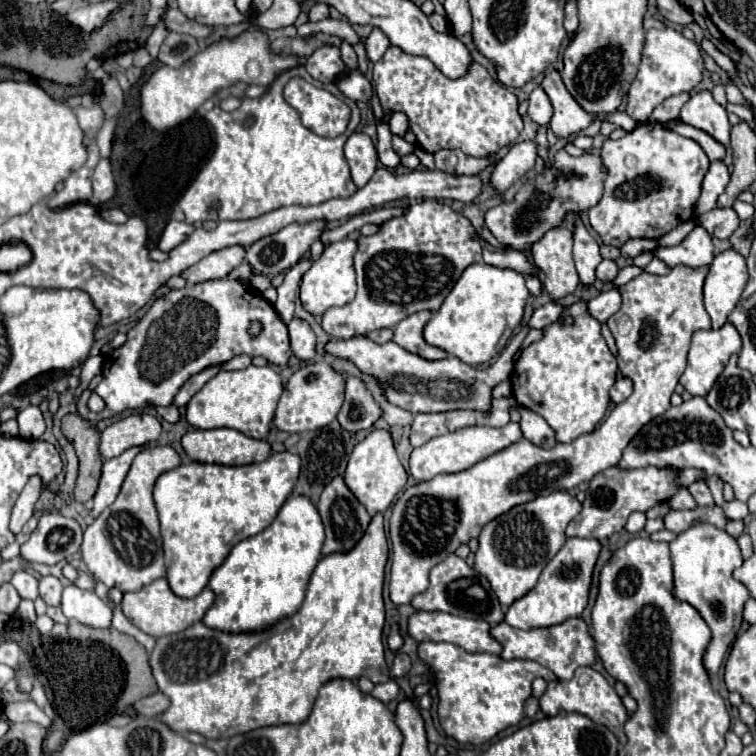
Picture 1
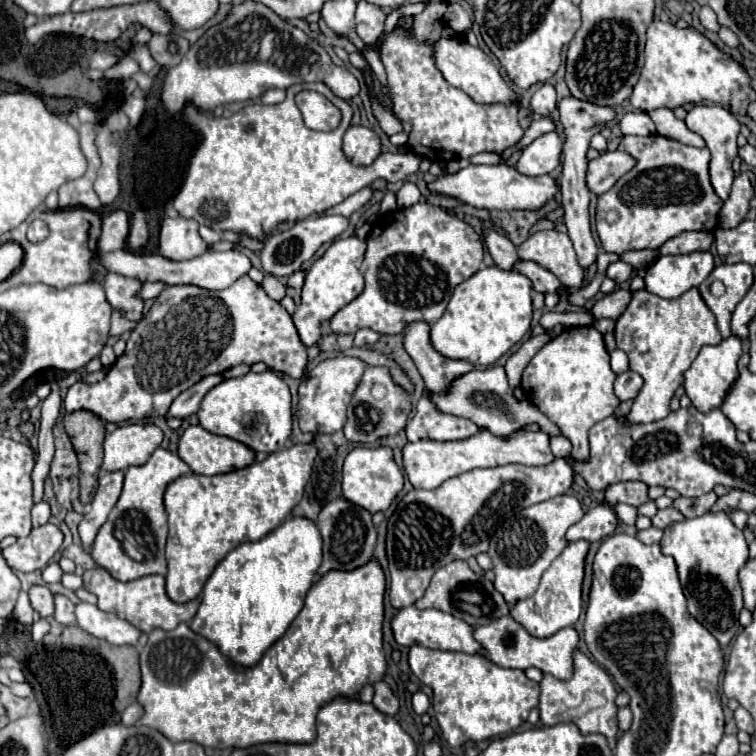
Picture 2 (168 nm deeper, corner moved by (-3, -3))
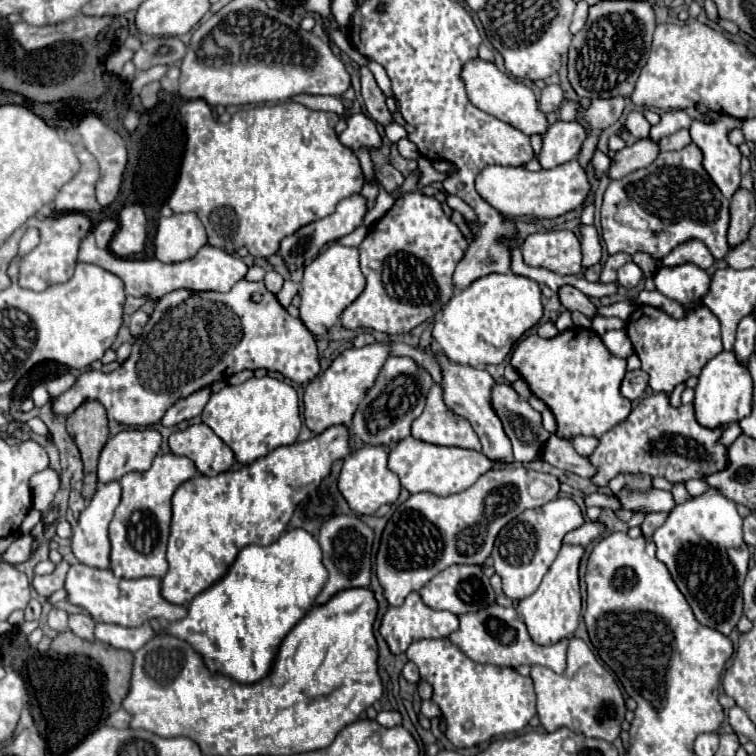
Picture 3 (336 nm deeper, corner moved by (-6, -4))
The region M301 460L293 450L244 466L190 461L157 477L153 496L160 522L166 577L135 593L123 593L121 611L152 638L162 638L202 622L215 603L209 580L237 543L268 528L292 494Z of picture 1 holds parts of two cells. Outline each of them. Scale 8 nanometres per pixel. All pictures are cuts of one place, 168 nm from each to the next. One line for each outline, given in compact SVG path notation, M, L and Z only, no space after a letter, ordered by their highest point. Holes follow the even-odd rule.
M293 450L275 452L268 460L244 466L224 466L190 461L157 477L153 496L160 522L166 577L171 590L181 598L193 598L208 587L209 580L237 543L268 528L292 494L300 474L301 460Z
M164 577L153 581L140 592L123 593L123 599L119 606L123 614L144 634L148 634L152 638L162 638L162 636L184 632L187 628L192 628L196 622L202 622L214 603L215 593L211 588L206 587L193 598L181 598L171 590L167 577Z

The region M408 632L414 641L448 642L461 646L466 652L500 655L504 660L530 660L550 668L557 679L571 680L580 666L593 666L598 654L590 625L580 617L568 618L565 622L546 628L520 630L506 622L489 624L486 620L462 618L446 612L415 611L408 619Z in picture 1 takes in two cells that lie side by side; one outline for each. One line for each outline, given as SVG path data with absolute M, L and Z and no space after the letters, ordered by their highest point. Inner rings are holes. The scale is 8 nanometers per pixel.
M415 611L408 619L408 632L414 641L448 642L461 646L466 652L501 655L502 644L491 635L492 624L486 620L462 618L446 612Z
M580 617L568 618L555 626L530 628L530 630L512 628L503 621L492 625L491 635L502 644L503 650L500 656L504 660L519 659L538 662L550 668L559 680L571 680L577 668L591 667L598 658L590 625Z

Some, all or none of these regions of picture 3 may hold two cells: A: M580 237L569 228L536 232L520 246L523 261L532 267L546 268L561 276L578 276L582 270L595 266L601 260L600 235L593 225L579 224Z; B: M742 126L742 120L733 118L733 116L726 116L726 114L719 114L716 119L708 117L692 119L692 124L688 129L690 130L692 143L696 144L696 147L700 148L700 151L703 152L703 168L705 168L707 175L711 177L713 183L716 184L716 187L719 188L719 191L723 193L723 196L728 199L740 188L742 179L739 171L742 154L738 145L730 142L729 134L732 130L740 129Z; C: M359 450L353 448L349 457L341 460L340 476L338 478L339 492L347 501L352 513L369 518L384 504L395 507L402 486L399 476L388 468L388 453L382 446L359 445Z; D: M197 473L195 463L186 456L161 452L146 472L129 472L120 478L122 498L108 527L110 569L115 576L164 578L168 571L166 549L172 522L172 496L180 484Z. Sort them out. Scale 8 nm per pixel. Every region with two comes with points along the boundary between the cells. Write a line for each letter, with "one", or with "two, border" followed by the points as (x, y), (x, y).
A: two, border (580, 237), (581, 265), (584, 268)
B: one
C: one
D: one

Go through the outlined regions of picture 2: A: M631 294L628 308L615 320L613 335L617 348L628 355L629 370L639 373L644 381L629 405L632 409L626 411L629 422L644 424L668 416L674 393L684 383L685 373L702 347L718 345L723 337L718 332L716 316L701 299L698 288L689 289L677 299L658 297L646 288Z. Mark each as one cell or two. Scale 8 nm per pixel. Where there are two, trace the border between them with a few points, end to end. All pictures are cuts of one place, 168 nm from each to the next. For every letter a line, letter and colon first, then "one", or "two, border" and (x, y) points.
A: one

